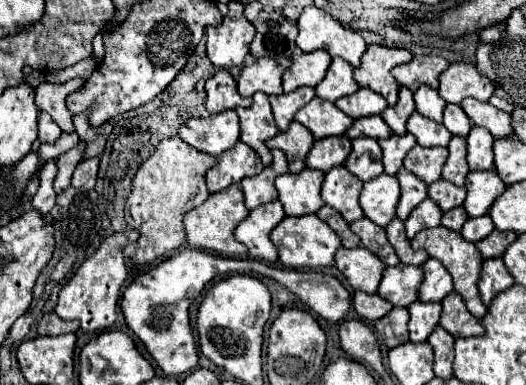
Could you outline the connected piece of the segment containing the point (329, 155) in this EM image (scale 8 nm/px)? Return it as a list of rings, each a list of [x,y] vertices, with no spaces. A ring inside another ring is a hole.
[[[346,135],[318,139],[314,141],[314,147],[306,157],[306,167],[328,173],[332,167],[338,167],[346,161],[346,157],[350,155],[350,149],[352,149],[350,139]]]

